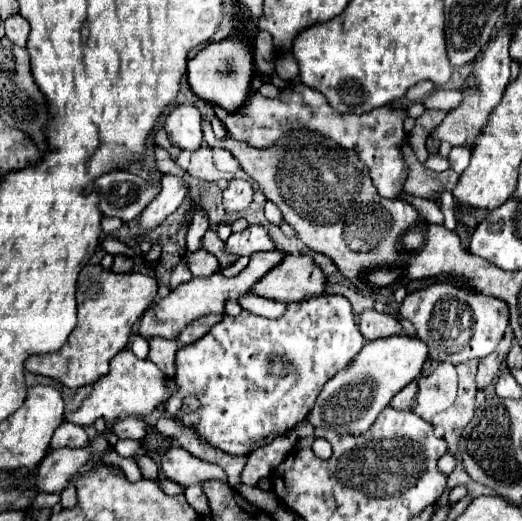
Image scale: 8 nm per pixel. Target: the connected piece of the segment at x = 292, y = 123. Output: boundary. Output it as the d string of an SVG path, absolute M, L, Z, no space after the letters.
M294 82L288 88L282 88L276 98L264 98L258 92L252 92L252 100L248 100L248 108L244 112L224 112L222 108L214 108L218 120L224 124L230 138L246 142L256 148L270 148L278 138L290 134L290 130L306 128L310 132L318 132L324 138L332 138L346 150L358 154L358 158L370 168L370 178L384 198L398 198L404 192L404 182L408 178L408 166L402 158L400 144L406 140L406 132L402 122L408 118L406 110L396 110L392 106L380 106L364 114L340 114L336 112L320 92L304 86L302 82Z

